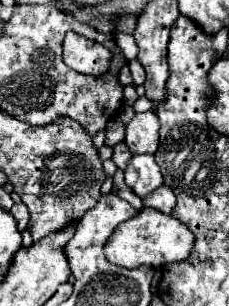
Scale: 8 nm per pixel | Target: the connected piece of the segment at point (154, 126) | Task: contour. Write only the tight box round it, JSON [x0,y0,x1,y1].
[125,110,159,154]

